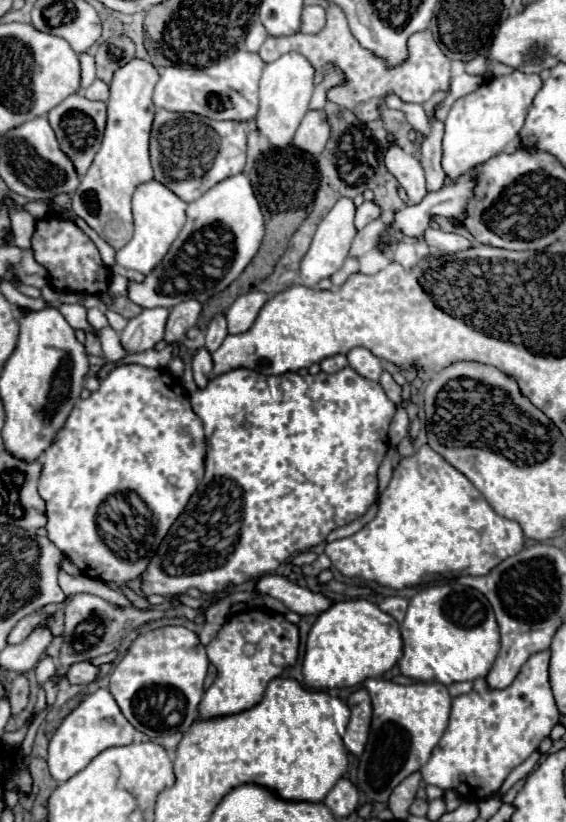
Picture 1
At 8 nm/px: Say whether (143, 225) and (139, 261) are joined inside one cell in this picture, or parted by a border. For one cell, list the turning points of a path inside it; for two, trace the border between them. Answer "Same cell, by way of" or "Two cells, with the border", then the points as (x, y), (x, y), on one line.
Same cell, by way of (149, 246)

